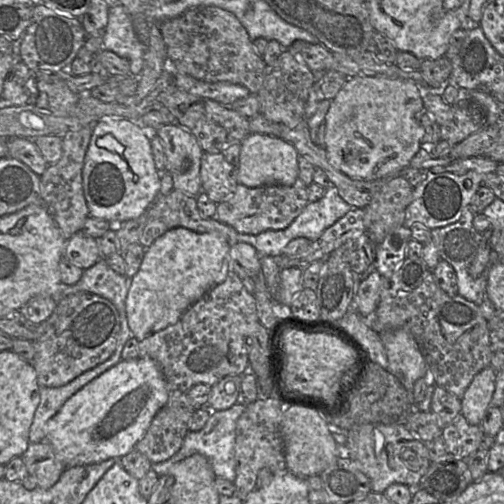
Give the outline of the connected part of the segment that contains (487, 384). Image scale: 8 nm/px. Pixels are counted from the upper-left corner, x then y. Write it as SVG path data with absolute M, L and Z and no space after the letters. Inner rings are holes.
M491 366L478 372L461 399L461 414L471 425L480 425L493 396L496 379Z

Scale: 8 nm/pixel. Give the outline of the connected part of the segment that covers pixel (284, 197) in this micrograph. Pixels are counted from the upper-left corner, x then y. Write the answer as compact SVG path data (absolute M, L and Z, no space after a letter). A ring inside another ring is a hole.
M298 178L292 186L267 185L249 188L238 184L228 199L217 204L215 218L236 232L257 235L266 230L283 230L287 228L308 204L307 186Z

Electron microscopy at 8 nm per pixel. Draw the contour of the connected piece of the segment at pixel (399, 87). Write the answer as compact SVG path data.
M355 76L331 100L325 116L325 146L329 163L348 177L376 180L409 166L421 148L424 129L420 114L424 111L423 93L430 88L422 82L386 76Z

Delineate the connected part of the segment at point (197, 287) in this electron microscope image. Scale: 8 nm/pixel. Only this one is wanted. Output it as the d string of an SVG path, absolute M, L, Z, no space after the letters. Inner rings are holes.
M184 227L173 228L158 237L147 249L138 272L129 279L125 301L128 326L133 337L142 341L146 337L175 324L183 313L214 286L222 283L230 271L231 243L224 237L210 233L197 233Z

